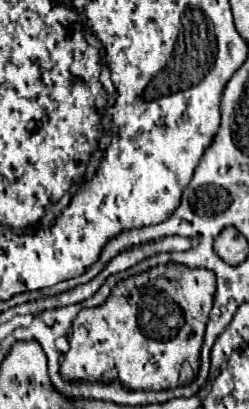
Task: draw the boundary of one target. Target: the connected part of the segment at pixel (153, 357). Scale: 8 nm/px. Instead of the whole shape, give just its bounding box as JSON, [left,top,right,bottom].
[59,264,215,390]

